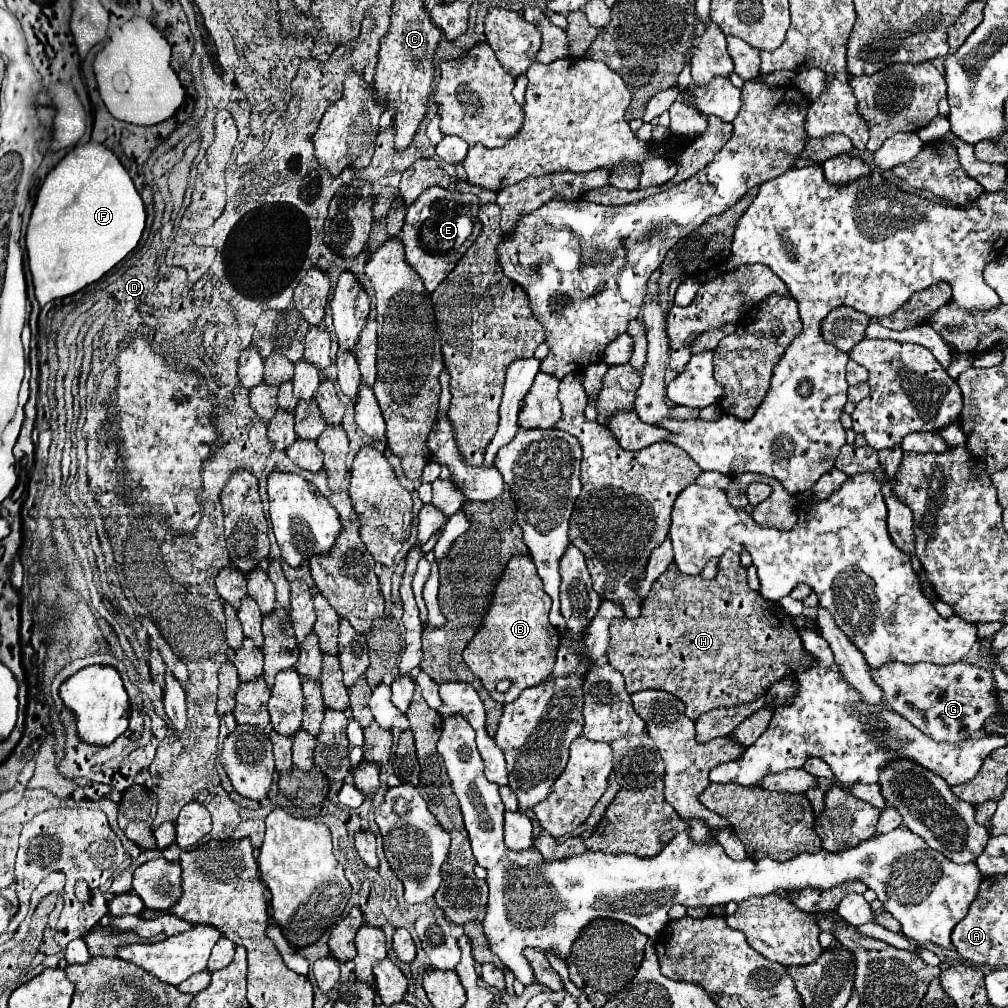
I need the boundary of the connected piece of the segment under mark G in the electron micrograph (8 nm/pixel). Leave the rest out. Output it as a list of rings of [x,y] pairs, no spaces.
[[[888,663],[880,669],[870,667],[870,671],[872,679],[876,679],[878,687],[884,691],[884,703],[936,741],[968,739],[998,711],[992,673],[970,663]]]

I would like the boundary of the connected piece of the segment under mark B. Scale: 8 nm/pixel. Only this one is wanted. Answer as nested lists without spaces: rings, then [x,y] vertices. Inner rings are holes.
[[[514,555],[494,587],[490,609],[486,611],[480,629],[462,653],[466,665],[482,681],[494,701],[514,701],[526,687],[534,687],[552,675],[560,633],[550,625],[548,611],[550,597],[542,589],[542,581],[536,575],[530,555]],[[502,679],[510,679],[512,683],[506,693],[496,691],[496,683]]]

